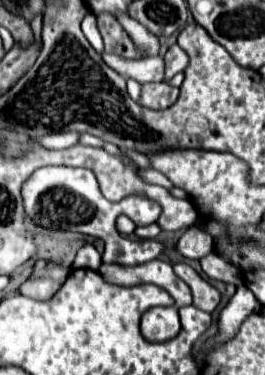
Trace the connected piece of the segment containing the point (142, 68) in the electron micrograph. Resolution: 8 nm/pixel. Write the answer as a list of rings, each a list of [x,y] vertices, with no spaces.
[[[103,53],[103,59],[105,59],[107,65],[111,65],[123,77],[131,77],[139,83],[163,81],[165,63],[163,63],[161,57],[145,57],[145,59],[139,59],[139,61],[127,61],[127,59],[119,59],[115,55]]]

